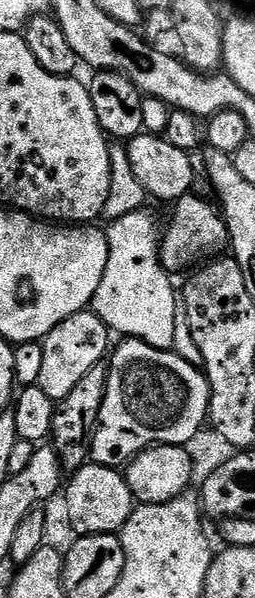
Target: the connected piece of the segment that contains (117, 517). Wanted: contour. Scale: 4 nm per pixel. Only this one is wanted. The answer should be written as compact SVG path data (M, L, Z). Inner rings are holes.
M91 461L71 472L63 488L63 495L64 507L68 510L68 523L76 530L77 536L118 533L126 521L130 521L130 513L138 506L127 478L117 468L103 467Z

